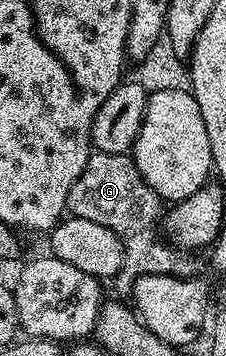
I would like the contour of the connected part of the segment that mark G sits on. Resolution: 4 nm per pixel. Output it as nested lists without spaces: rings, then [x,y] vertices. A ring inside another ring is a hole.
[[[91,151],[84,170],[68,190],[66,212],[76,218],[88,218],[88,222],[100,222],[100,226],[111,228],[123,242],[128,242],[125,263],[117,275],[126,286],[148,274],[190,278],[197,273],[194,271],[198,264],[189,251],[171,246],[161,235],[154,236],[153,228],[157,224],[159,227],[164,216],[164,201],[144,182],[129,155]]]

